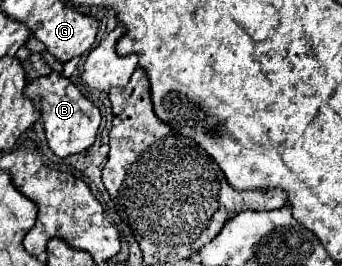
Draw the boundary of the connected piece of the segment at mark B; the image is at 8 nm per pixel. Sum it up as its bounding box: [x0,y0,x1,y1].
[24,73,100,159]

